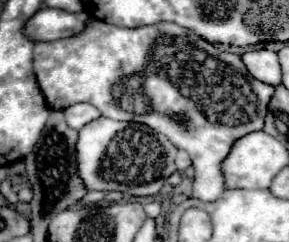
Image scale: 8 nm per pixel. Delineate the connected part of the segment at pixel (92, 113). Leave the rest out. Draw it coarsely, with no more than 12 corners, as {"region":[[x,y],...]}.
{"region":[[74,104],[64,110],[68,126],[80,130],[100,118],[92,104]]}

